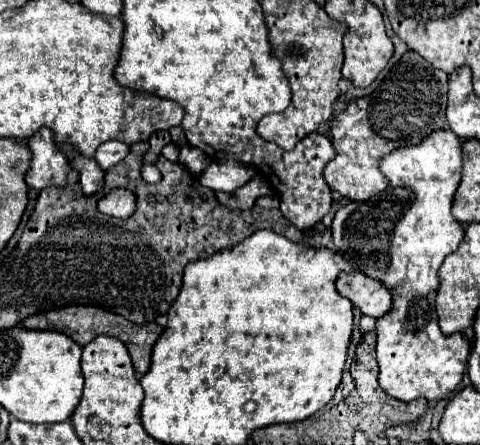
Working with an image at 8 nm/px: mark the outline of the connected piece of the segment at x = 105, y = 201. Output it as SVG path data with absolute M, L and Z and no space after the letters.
M113 189L99 199L99 211L111 217L129 219L136 209L136 198L131 195L133 193L127 189Z

